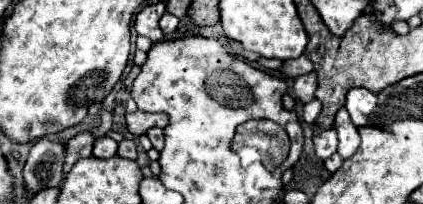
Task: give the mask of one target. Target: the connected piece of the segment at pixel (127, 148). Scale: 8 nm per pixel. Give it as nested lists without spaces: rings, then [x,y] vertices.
[[[123,139],[123,141],[119,143],[117,155],[119,155],[119,157],[127,157],[127,159],[137,159],[137,147],[135,147],[135,143]]]

